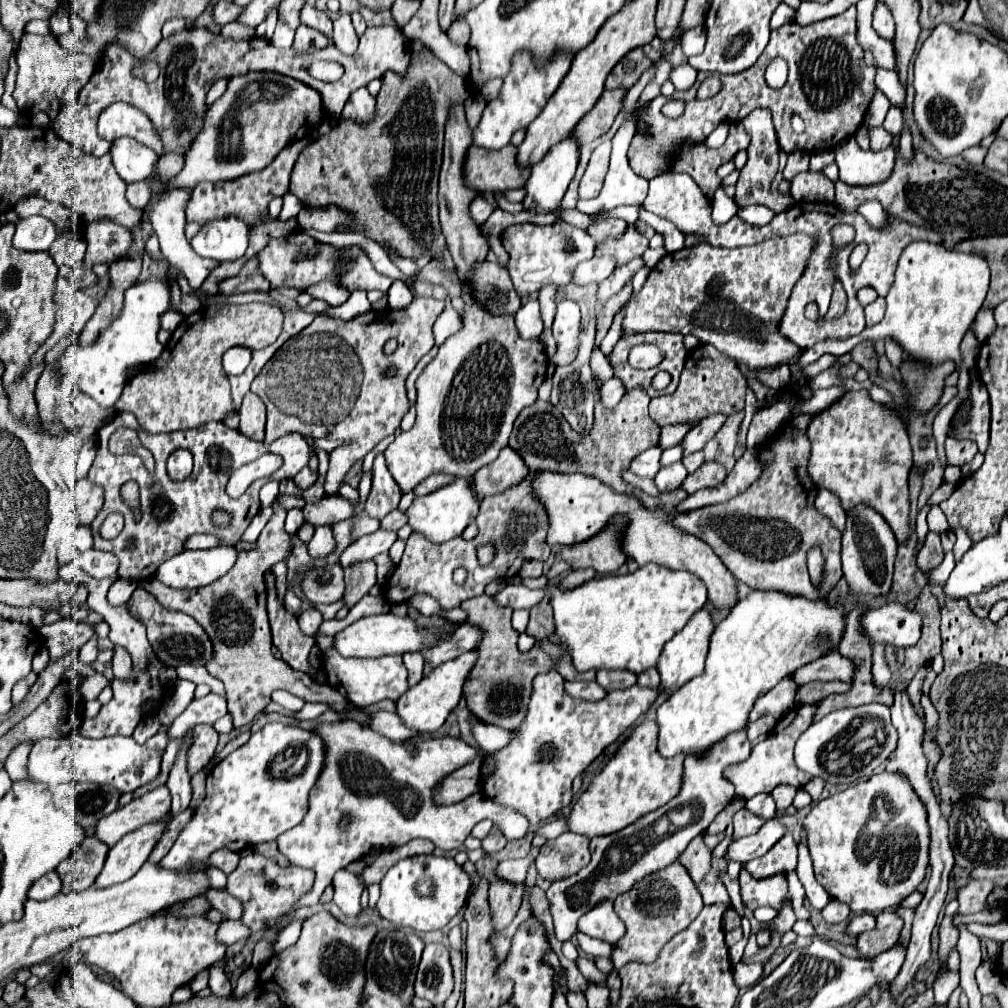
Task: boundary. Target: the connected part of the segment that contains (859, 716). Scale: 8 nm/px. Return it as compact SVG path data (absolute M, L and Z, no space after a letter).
M868 703L860 707L836 709L820 721L814 721L800 735L794 757L798 769L828 783L850 785L862 777L872 775L874 769L892 755L896 741L898 735L890 721L890 707L882 703Z

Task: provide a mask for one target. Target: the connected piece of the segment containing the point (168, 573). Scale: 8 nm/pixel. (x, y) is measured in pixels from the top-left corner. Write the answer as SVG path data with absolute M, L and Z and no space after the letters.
M226 545L182 551L180 555L162 563L156 579L174 589L196 589L220 579L224 573L230 571L234 561L236 549Z

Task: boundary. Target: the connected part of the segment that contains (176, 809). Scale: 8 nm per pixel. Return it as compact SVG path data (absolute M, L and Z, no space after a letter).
M190 731L186 733L186 743L184 743L176 763L172 766L166 782L170 794L174 795L172 815L178 815L184 809L188 809L190 799L192 799L191 777L188 777L188 773L186 773L186 749L188 749L188 743L190 743Z

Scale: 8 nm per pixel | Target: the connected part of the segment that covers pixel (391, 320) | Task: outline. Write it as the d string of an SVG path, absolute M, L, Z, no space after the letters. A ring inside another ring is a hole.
M414 299L406 309L368 311L352 321L318 315L296 335L296 339L288 339L276 351L251 384L251 391L258 393L268 407L264 443L272 443L288 431L296 431L306 437L330 437L334 441L344 441L344 445L330 454L324 485L328 495L336 493L338 485L344 483L344 475L350 465L356 459L362 459L376 443L400 427L402 417L410 409L406 377L434 347L432 325L442 309L444 301ZM390 337L398 339L398 349L392 355L384 355L382 347ZM320 371L324 371L322 377ZM266 381L268 387L265 387ZM272 403L276 407L272 407Z

